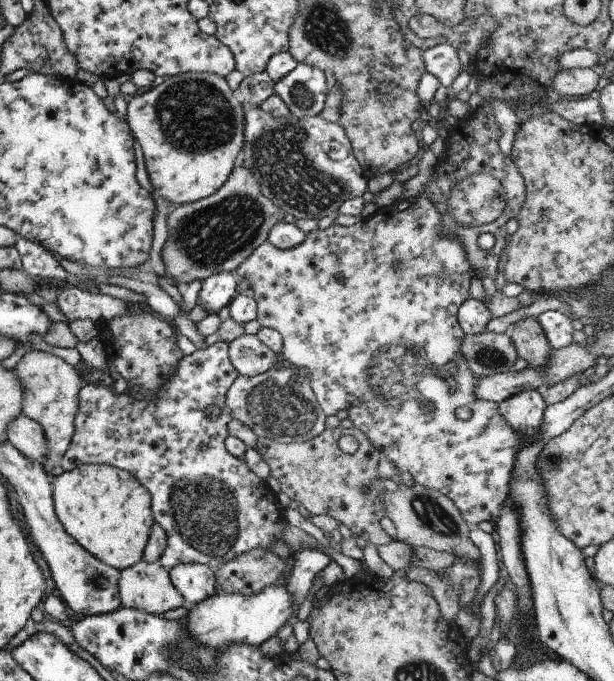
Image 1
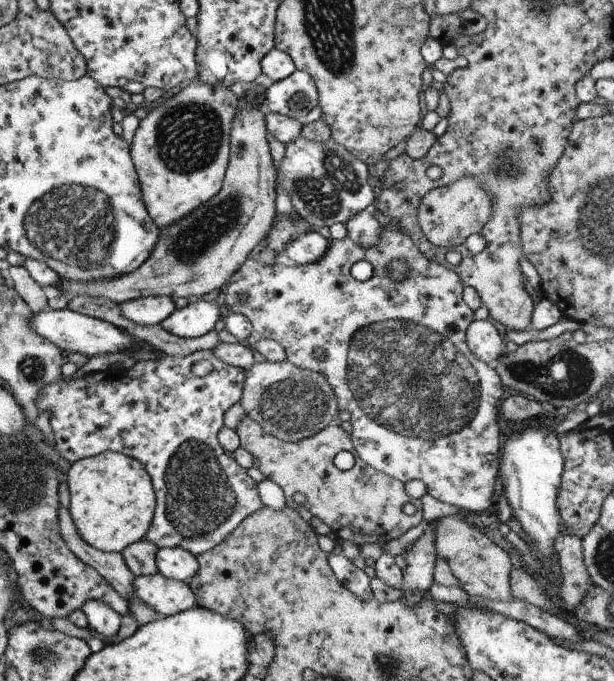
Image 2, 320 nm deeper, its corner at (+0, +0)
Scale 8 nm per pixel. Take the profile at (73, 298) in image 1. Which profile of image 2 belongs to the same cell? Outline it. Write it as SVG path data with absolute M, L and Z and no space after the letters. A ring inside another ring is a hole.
M170 296L139 297L130 301L123 301L120 311L125 318L135 324L159 325L174 310L174 299Z

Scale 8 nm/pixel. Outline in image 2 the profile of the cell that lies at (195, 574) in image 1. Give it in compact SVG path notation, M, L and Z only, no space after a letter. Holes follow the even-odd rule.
M181 547L158 548L154 559L159 574L181 582L191 578L198 569L196 558Z

